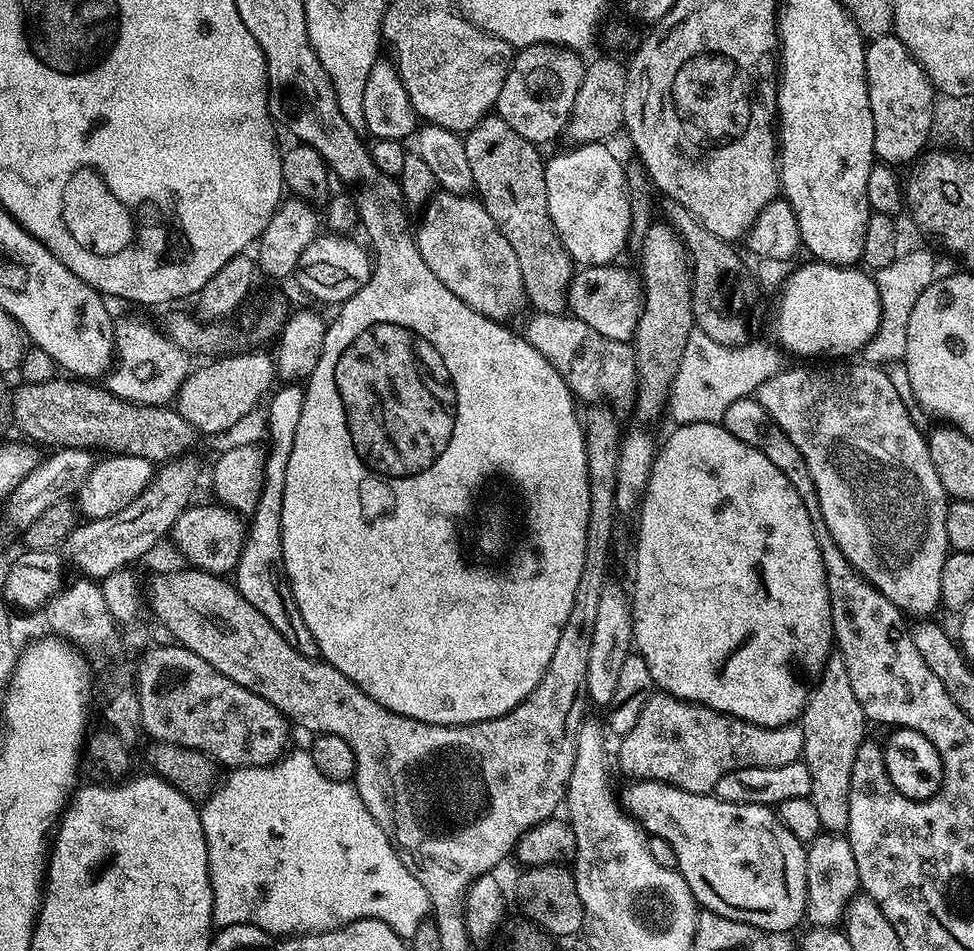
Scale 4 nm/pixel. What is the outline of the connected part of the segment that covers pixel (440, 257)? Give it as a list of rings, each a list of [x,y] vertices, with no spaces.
[[[440,190],[427,201],[424,210],[424,217],[420,224],[418,220],[418,227],[414,232],[416,245],[426,266],[434,270],[438,282],[442,282],[446,290],[458,294],[458,298],[462,298],[462,302],[466,302],[466,306],[470,306],[478,314],[501,322],[508,322],[518,308],[525,307],[526,297],[522,286],[522,270],[518,270],[518,257],[514,255],[514,250],[510,250],[510,242],[506,242],[502,230],[498,230],[494,218],[486,214],[483,204],[475,195]]]

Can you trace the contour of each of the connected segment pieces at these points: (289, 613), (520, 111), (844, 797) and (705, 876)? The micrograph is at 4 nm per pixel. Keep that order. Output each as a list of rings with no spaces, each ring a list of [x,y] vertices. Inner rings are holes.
[[[288,382],[283,386],[285,388],[277,387],[267,401],[268,448],[264,458],[262,494],[246,524],[234,583],[242,598],[246,598],[246,602],[250,602],[258,614],[265,616],[266,622],[270,622],[270,626],[274,626],[274,630],[278,630],[282,638],[294,646],[294,650],[303,656],[316,658],[320,656],[320,651],[314,642],[314,634],[306,630],[306,621],[302,618],[302,610],[298,610],[298,602],[294,602],[294,590],[288,581],[282,554],[282,498],[286,494],[286,462],[290,462],[290,450],[294,450],[294,434],[298,434],[298,421],[302,419],[304,405],[304,388],[299,383]]]
[[[532,44],[529,48],[519,49],[513,55],[512,64],[506,74],[506,82],[502,82],[502,94],[498,94],[495,115],[500,116],[517,134],[522,134],[531,144],[545,146],[560,135],[565,135],[568,124],[572,121],[575,99],[578,98],[578,86],[582,86],[582,78],[586,67],[577,53],[558,48],[554,44]]]
[[[839,654],[829,655],[821,668],[824,669],[816,685],[807,693],[804,711],[798,721],[804,729],[802,763],[810,770],[810,799],[817,810],[821,829],[840,832],[847,829],[850,822],[850,774],[855,755],[866,743],[866,717],[862,706],[858,706],[858,698],[854,698],[844,659]]]
[[[633,779],[628,782],[618,792],[618,801],[620,807],[644,829],[648,836],[657,836],[665,842],[670,842],[670,847],[674,850],[674,858],[678,858],[678,871],[690,886],[692,896],[701,909],[713,912],[714,914],[722,914],[722,918],[734,918],[738,922],[746,922],[750,926],[759,928],[765,934],[773,934],[772,932],[788,932],[795,926],[799,920],[805,919],[804,907],[806,906],[806,846],[798,838],[794,838],[794,834],[790,834],[790,830],[786,830],[786,826],[782,826],[782,822],[777,818],[775,811],[766,804],[735,804],[734,802],[726,802],[720,800],[715,794],[705,794],[703,792],[687,792],[681,788],[676,788],[672,784],[663,784],[660,780],[637,780]]]

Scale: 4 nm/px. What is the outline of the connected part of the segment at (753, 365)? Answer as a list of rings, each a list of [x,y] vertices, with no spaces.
[[[693,327],[690,338],[686,338],[686,350],[682,362],[678,362],[678,374],[674,374],[672,389],[668,395],[667,415],[672,415],[672,424],[693,424],[723,421],[726,410],[738,398],[752,396],[774,374],[782,371],[782,352],[779,347],[768,344],[745,343],[743,346],[719,344],[702,329]]]

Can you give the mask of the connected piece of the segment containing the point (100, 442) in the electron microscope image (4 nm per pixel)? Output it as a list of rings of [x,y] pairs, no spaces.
[[[57,378],[50,382],[19,385],[20,389],[11,393],[12,414],[11,419],[25,432],[29,441],[40,444],[53,444],[53,449],[62,448],[87,448],[97,450],[102,446],[109,448],[112,454],[127,454],[151,460],[153,465],[163,466],[173,460],[178,460],[189,455],[188,452],[196,444],[198,433],[186,418],[182,418],[175,407],[157,406],[155,404],[131,404],[109,392],[107,387],[96,382],[85,382],[80,378]]]

